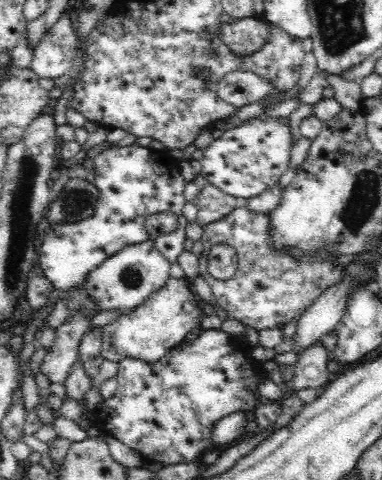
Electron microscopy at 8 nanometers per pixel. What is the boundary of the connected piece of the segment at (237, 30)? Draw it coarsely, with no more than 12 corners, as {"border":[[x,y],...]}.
{"border":[[246,17],[224,24],[219,35],[238,55],[262,47],[266,21]]}

